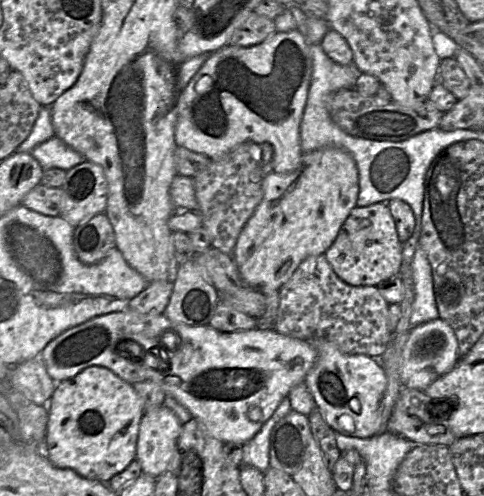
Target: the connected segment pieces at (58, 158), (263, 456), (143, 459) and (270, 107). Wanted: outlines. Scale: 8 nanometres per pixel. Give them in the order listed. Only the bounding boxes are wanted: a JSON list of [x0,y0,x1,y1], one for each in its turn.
[[29,136,87,171],[243,396,292,472],[135,405,183,479],[174,30,313,174]]

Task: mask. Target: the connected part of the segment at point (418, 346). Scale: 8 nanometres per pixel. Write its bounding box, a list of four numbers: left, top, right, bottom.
[400,319,458,391]

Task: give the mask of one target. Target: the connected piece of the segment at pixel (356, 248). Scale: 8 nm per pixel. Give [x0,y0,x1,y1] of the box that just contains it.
[324,202,402,286]

